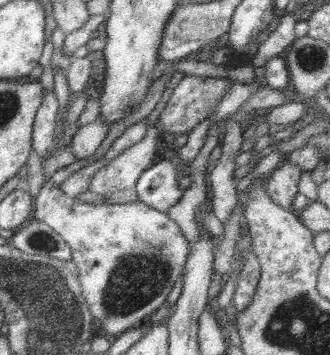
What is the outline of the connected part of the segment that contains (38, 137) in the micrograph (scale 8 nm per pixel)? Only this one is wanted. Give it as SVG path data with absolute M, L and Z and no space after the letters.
M46 90L46 98L40 106L39 113L34 119L32 131L32 151L40 157L45 157L47 151L54 145L54 132L57 128L60 101L53 90Z

